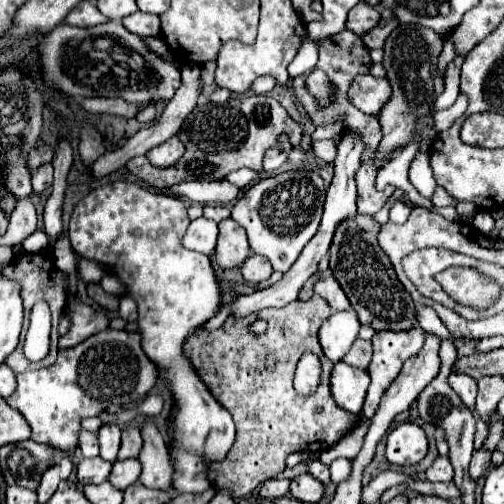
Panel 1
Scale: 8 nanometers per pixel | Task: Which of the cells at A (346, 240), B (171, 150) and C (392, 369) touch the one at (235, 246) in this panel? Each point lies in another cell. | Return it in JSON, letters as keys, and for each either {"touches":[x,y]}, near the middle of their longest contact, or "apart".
{"A":"apart","B":"apart","C":"apart"}

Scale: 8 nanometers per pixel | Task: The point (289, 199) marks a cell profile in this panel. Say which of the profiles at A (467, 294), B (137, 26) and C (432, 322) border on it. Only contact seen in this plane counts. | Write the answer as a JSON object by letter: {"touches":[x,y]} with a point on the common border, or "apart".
{"A":"apart","B":"apart","C":"apart"}

